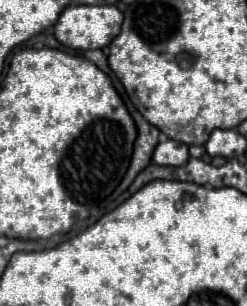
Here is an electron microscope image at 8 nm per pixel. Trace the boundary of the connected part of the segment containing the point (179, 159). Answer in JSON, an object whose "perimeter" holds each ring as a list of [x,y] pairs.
{"perimeter":[[[168,139],[160,143],[152,155],[152,161],[158,165],[170,165],[170,167],[180,167],[188,163],[188,145],[178,143],[174,139]]]}

